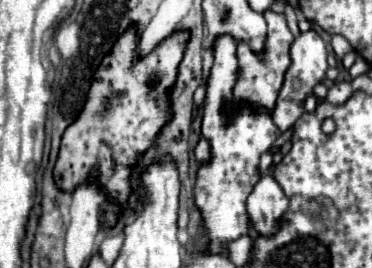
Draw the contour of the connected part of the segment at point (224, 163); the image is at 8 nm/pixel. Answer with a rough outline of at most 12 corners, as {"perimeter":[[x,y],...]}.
{"perimeter":[[214,40],[196,206],[210,252],[248,234],[246,196],[258,160],[282,134],[240,104],[236,42]]}

